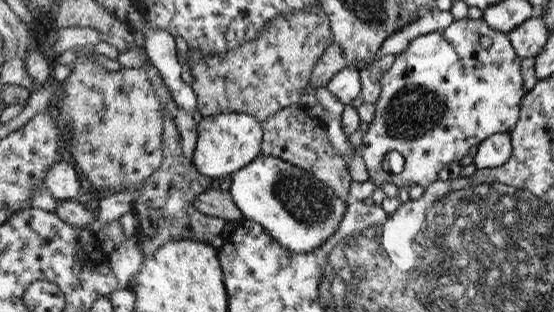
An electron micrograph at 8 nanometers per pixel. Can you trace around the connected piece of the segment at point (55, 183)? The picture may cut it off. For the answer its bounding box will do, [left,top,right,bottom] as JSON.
[46,161,83,199]

